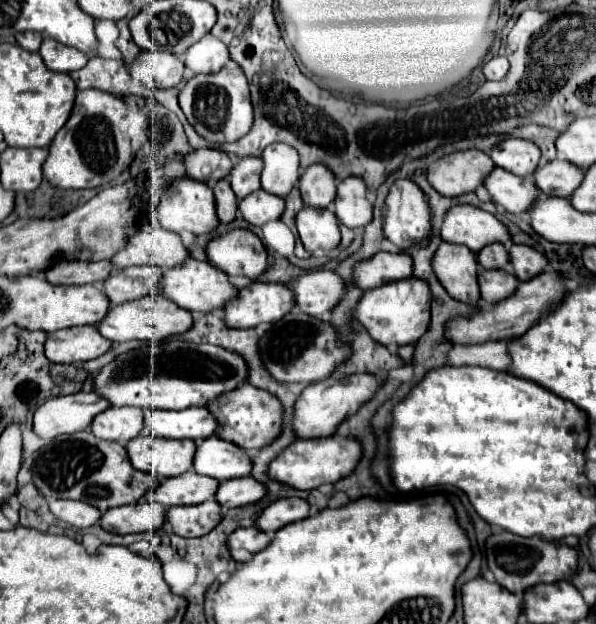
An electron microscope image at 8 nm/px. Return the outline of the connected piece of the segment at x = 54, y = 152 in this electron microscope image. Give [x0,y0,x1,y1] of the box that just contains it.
[43,91,135,189]

